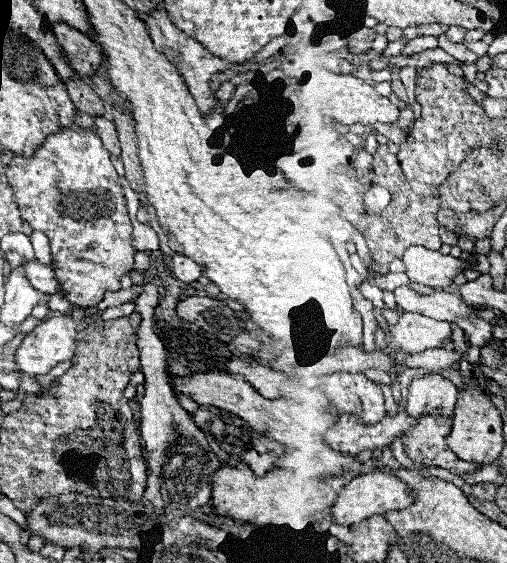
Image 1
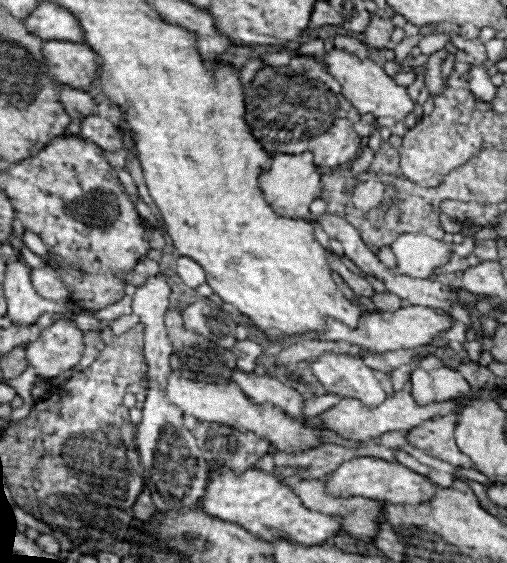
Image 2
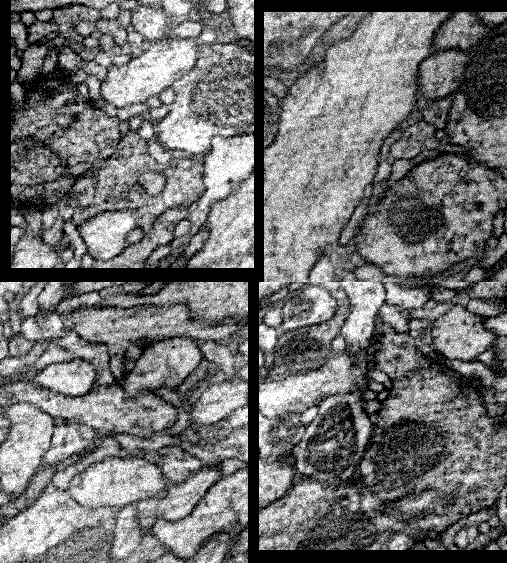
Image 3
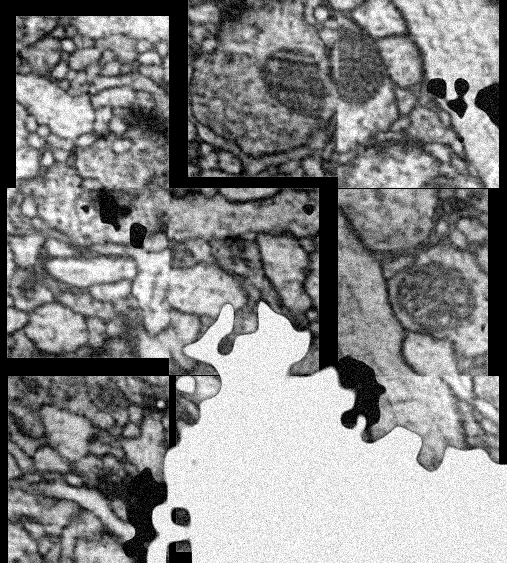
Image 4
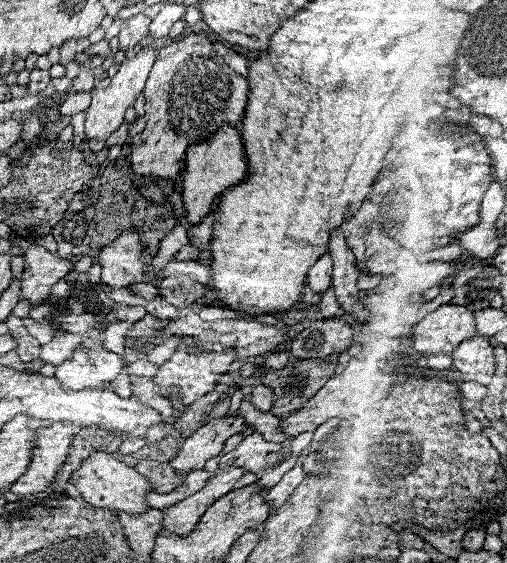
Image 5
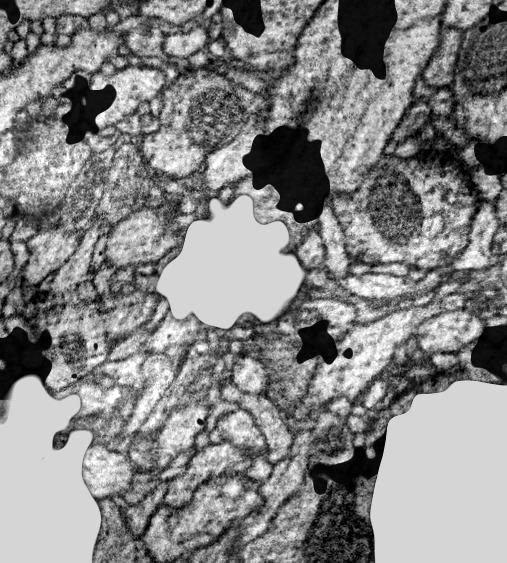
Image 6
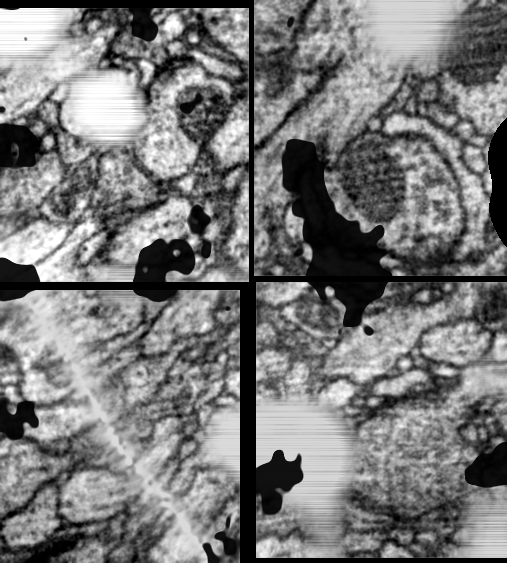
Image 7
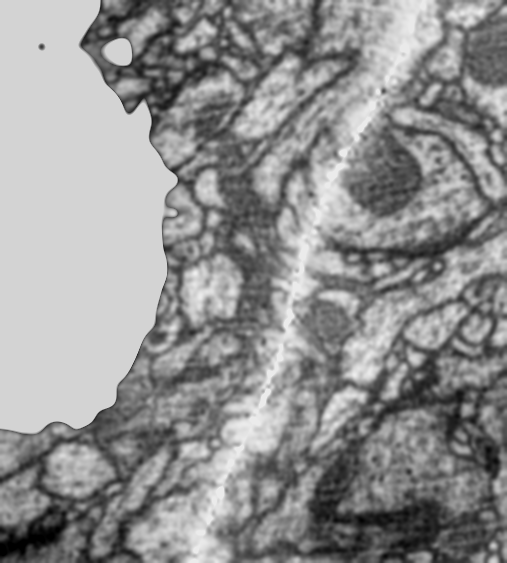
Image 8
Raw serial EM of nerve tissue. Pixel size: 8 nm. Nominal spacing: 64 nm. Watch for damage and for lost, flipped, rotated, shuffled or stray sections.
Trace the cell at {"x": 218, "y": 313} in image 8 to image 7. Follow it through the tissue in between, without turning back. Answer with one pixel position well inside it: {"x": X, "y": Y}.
{"x": 193, "y": 311}

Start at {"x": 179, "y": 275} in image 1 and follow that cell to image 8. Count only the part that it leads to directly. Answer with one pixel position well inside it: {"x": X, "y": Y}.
{"x": 292, "y": 241}

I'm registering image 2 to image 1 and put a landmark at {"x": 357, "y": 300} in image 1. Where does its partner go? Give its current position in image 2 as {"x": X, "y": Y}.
{"x": 349, "y": 296}

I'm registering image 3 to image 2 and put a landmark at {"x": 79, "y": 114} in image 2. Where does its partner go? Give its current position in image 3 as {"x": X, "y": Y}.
{"x": 432, "y": 125}

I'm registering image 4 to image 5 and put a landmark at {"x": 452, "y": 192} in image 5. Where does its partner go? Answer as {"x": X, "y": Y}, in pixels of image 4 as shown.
{"x": 70, "y": 192}

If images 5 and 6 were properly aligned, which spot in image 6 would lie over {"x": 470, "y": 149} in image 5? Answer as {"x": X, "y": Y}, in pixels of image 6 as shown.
{"x": 459, "y": 181}

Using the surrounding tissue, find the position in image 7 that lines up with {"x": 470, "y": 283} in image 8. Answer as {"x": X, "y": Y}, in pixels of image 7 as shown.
{"x": 484, "y": 303}

